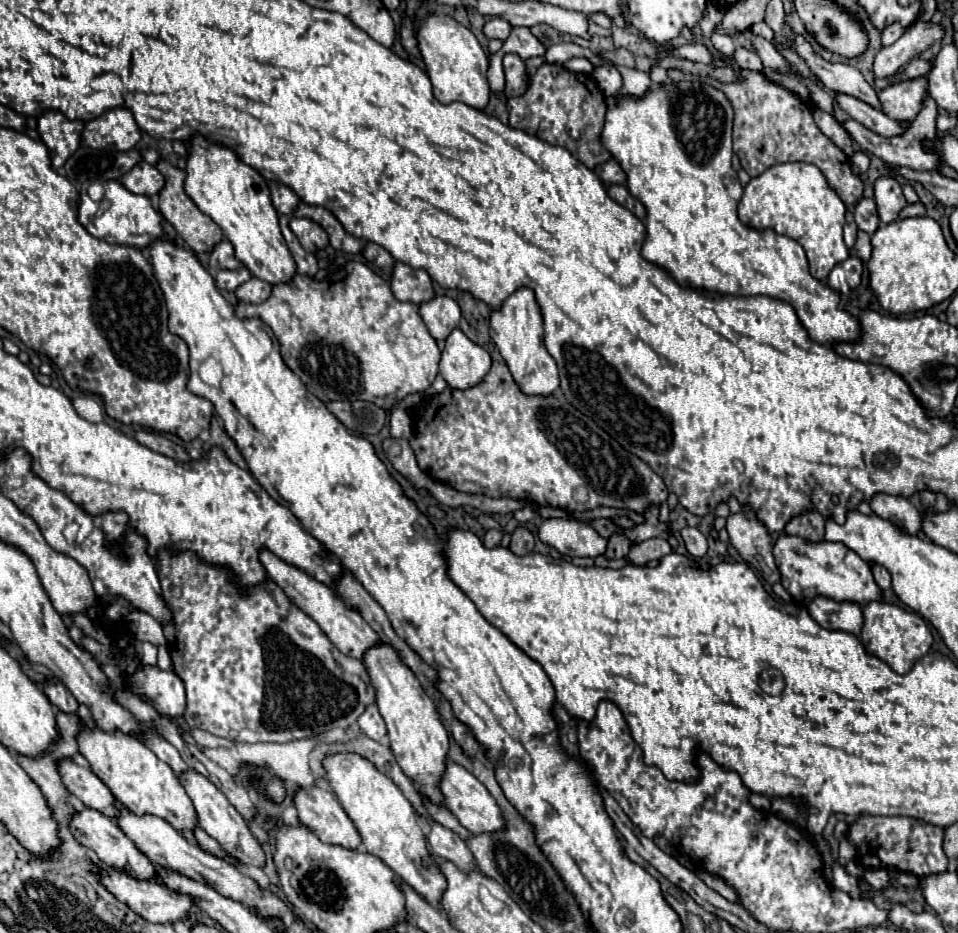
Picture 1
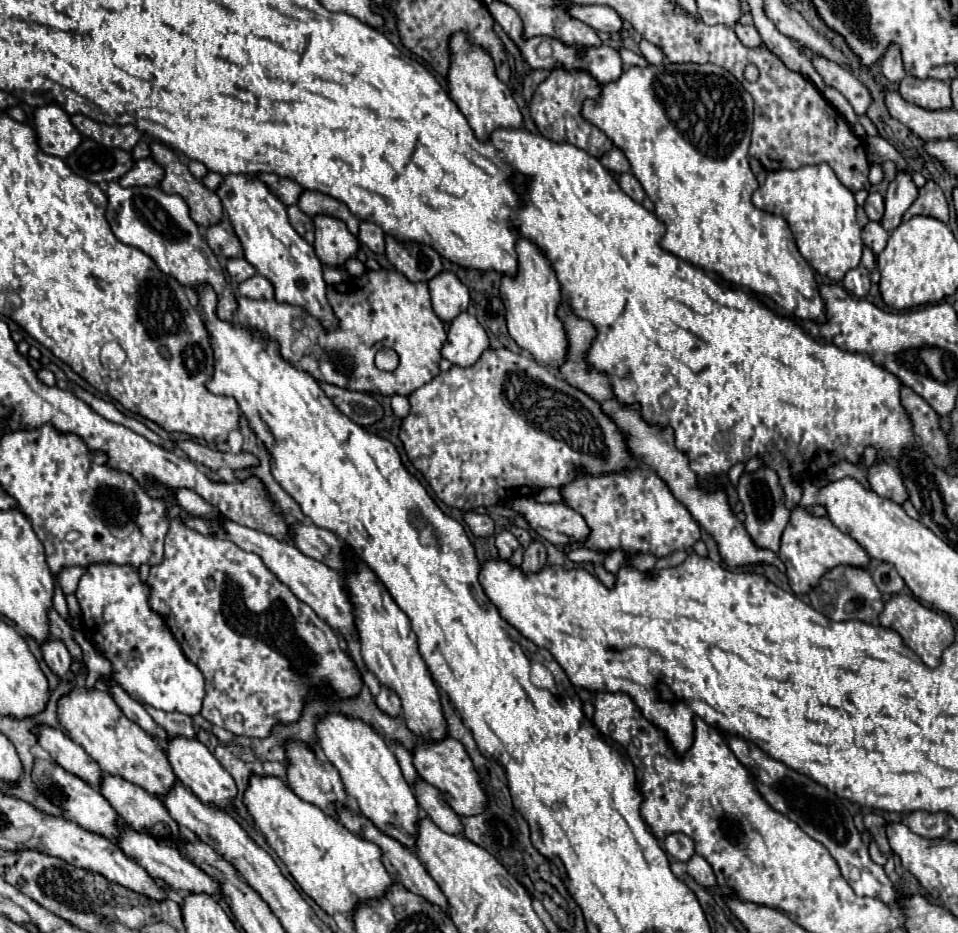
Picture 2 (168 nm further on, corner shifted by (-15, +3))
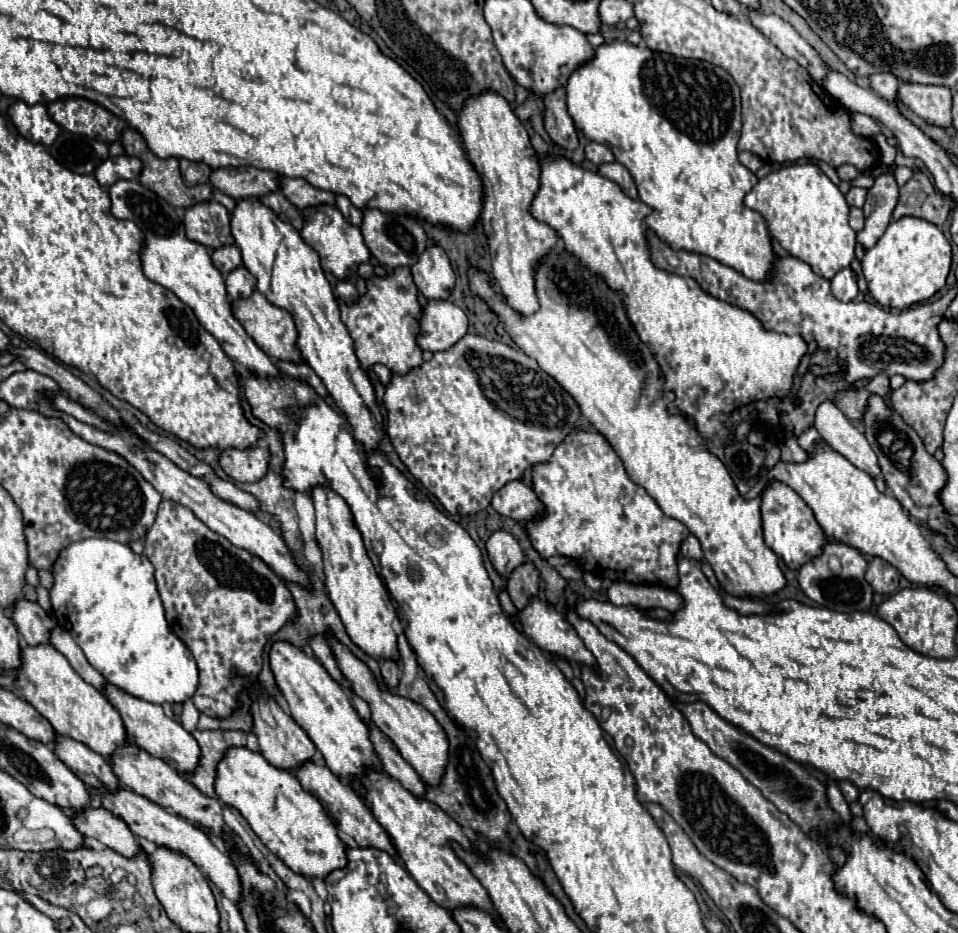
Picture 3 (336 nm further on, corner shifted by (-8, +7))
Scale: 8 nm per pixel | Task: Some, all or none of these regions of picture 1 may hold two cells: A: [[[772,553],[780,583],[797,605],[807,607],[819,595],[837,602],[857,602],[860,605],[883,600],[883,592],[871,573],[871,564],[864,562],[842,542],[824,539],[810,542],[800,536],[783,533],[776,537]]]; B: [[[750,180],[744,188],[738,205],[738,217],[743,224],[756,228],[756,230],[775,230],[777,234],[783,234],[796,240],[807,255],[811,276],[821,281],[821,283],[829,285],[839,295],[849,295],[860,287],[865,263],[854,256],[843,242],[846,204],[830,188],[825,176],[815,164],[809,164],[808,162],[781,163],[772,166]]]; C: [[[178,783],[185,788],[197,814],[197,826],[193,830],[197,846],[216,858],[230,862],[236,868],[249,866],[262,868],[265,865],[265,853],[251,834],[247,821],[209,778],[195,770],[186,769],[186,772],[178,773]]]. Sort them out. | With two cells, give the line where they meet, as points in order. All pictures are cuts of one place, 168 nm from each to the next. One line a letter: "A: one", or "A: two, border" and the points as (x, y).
A: one
B: two, border (851, 254), (829, 272), (825, 283)
C: two, border (197, 825), (202, 827), (243, 867)

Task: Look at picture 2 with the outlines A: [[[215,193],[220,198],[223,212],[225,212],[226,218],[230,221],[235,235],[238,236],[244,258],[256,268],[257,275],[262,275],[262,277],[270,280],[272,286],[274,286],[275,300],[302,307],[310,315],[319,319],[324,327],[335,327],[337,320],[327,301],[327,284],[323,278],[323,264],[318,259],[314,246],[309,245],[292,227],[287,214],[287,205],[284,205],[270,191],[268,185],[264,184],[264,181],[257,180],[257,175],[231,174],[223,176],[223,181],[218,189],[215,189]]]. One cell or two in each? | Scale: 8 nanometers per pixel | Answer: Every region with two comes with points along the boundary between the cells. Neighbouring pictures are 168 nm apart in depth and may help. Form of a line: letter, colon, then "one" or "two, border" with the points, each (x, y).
A: one

